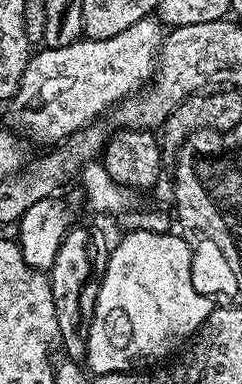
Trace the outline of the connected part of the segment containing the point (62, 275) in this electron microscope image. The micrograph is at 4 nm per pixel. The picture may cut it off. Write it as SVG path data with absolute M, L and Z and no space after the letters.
M76 224L68 229L61 247L57 247L57 259L49 270L53 307L57 311L59 341L65 352L66 360L82 362L87 348L87 326L95 313L95 300L99 290L99 280L107 270L109 244L107 237L99 229L90 229L87 225Z

